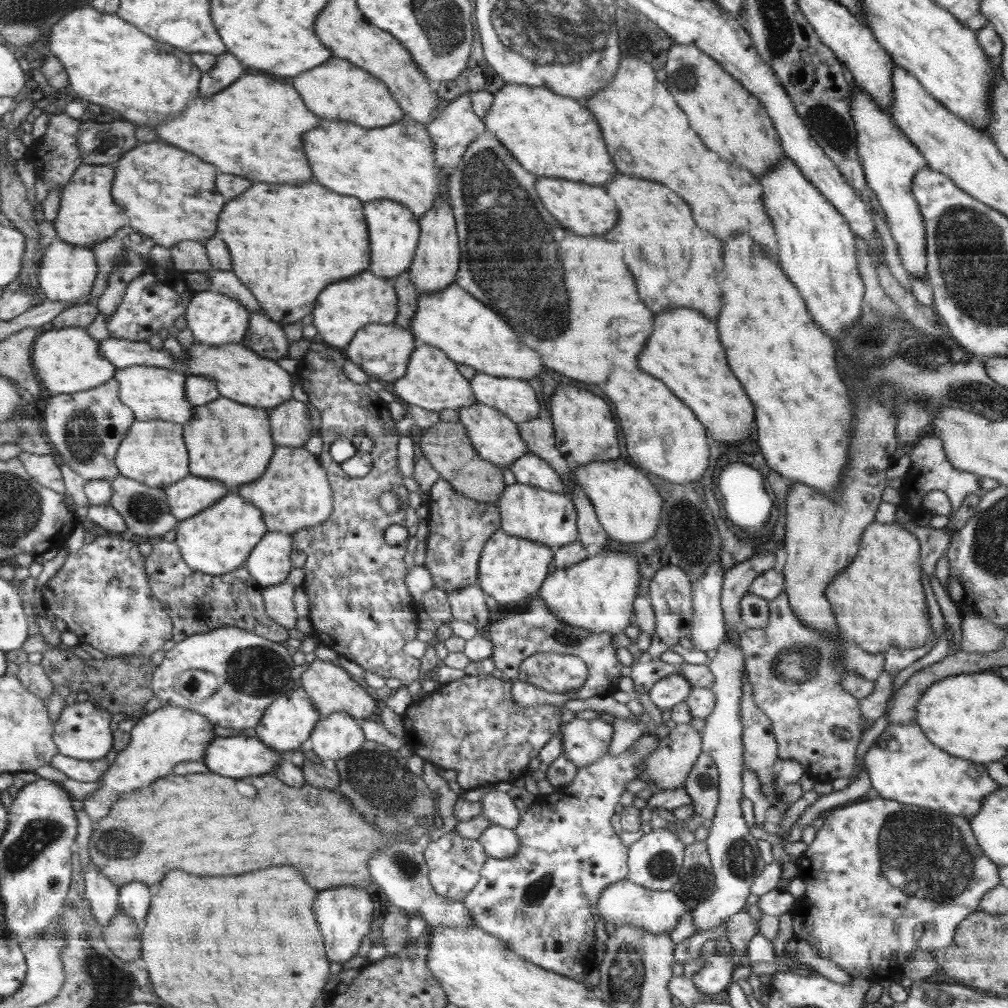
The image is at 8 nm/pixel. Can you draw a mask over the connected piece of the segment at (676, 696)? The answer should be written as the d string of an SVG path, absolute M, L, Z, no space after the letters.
M668 674L658 680L648 691L650 700L662 711L670 710L676 703L685 701L691 691L691 684L681 674Z

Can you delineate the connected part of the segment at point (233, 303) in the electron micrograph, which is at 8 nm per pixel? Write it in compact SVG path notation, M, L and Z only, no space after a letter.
M209 290L196 293L192 303L188 306L186 319L196 341L218 347L236 342L241 343L250 327L251 314L246 306L240 304L234 297Z

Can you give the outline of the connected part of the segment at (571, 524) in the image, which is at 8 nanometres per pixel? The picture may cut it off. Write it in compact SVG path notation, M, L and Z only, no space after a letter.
M514 483L508 485L497 501L501 512L501 529L508 535L524 537L526 540L538 541L548 547L560 548L576 540L575 501L568 494L548 491L531 484Z

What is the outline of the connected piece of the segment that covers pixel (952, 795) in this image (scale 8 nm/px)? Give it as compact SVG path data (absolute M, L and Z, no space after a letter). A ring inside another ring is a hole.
M915 720L908 724L890 724L884 729L875 740L871 752L866 752L864 756L864 765L872 788L880 793L881 798L900 800L904 804L918 804L972 819L983 807L987 796L998 792L1000 786L988 774L986 764L950 756L948 752L928 742L922 730ZM889 740L896 740L900 745L896 752L888 750Z

